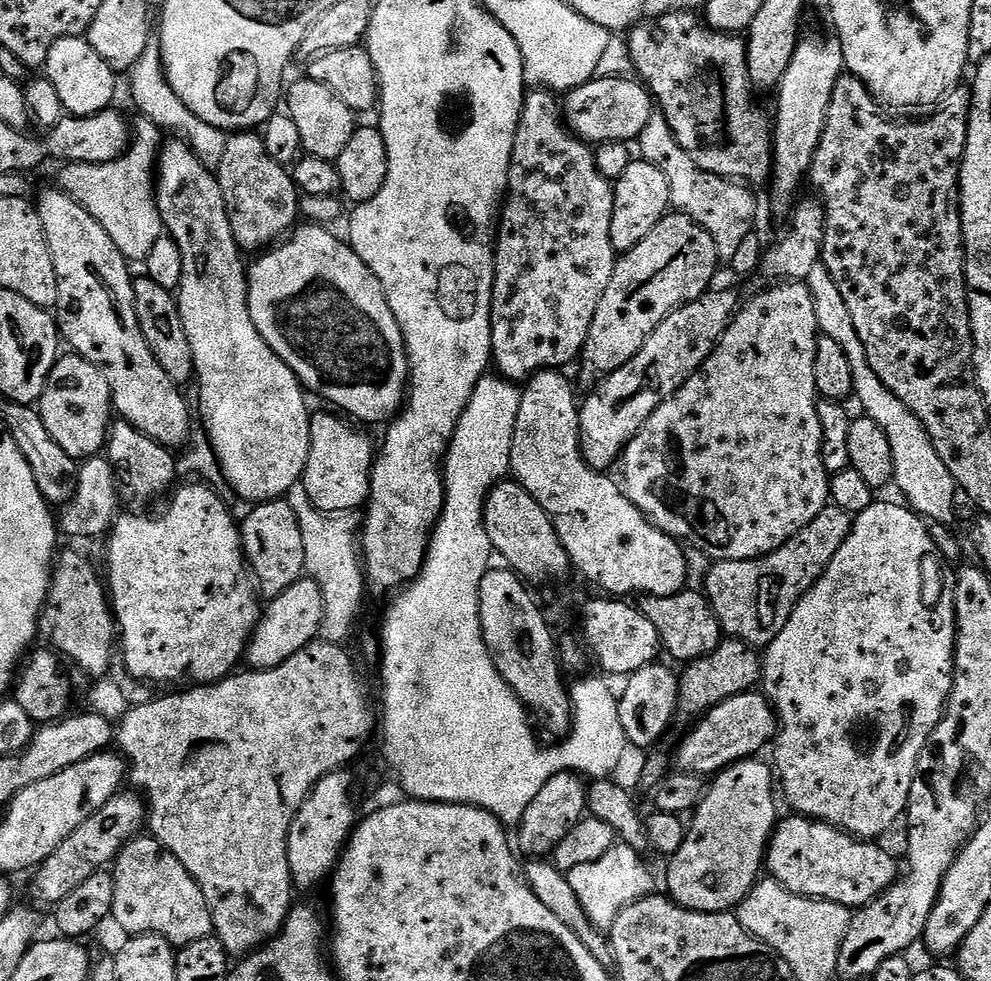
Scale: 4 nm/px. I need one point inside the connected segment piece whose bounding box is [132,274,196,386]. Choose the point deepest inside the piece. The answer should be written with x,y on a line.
158,309

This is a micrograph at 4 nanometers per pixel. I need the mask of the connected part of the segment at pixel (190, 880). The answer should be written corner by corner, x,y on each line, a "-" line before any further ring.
141,834
134,840
129,840
128,845
120,852
114,861
114,906
112,907
111,919
116,920
116,924
122,931
128,932
129,937
133,936
161,936
166,938
166,942
173,948
179,950
190,946
190,942
198,942
198,938
206,938
213,935
212,911
198,886
198,882
151,835

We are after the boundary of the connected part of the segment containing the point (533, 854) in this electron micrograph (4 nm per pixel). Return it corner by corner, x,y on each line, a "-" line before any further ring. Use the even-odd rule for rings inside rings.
563,772
550,778
550,782
542,786
538,798
534,798
530,806
526,806
526,814
522,814
519,825
515,829
517,832
516,836
514,832
514,840
518,848
520,843
519,851
521,853
524,851
525,857
528,858
551,857
558,842
562,842
562,838
566,838
566,834
570,834
570,830
574,830
574,826
578,826
578,822
585,819
587,807
586,784
577,773

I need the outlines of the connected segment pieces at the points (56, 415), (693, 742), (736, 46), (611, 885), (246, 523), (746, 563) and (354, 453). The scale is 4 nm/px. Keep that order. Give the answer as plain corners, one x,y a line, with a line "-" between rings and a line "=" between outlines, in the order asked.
64,354
57,359
48,375
48,385
39,398
38,411
54,442
68,449
78,462
90,456
99,456
105,451
108,429
114,420
112,391
99,368
95,368
88,360
75,354
=
760,690
726,698
693,724
696,725
685,734
676,752
676,760
674,756
674,764
679,771
701,778
715,777
716,773
723,772
739,760
759,757
760,751
764,747
765,751
775,741
778,731
776,710
=
695,11
668,12
653,20
641,20
627,33
628,56
636,67
635,75
652,94
658,110
666,118
674,138
704,172
739,178
757,186
769,179
774,159
774,124
756,105
748,69
748,46
739,35
716,32
702,22
=
623,842
613,843
602,858
594,862
585,862
582,866
574,866
566,875
574,894
578,894
578,902
582,902
582,910
586,910
586,918
595,928
611,930
614,918
626,910
634,902
644,896
653,895
652,872
648,869
645,857
=
284,498
257,503
252,509
253,512
240,524
240,541
244,547
246,563
261,597
280,596
305,575
306,555
298,519
=
829,506
790,542
759,560
721,560
708,572
706,595
723,635
753,646
766,646
786,626
798,602
830,566
852,533
853,513
=
315,411
310,417
310,450
301,481
306,486
308,498
315,509
326,515
336,515
341,512
357,511
368,501
372,488
372,466
374,463
374,448
369,438
358,429
344,422
339,415

